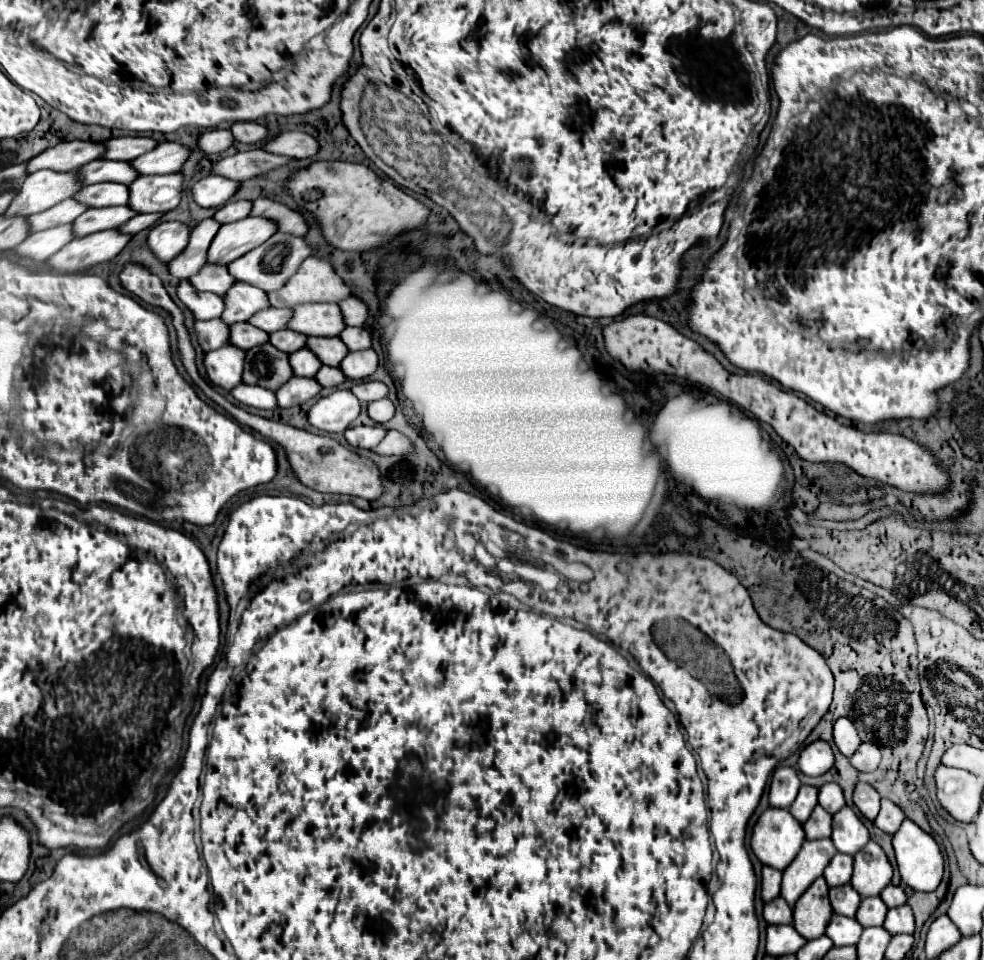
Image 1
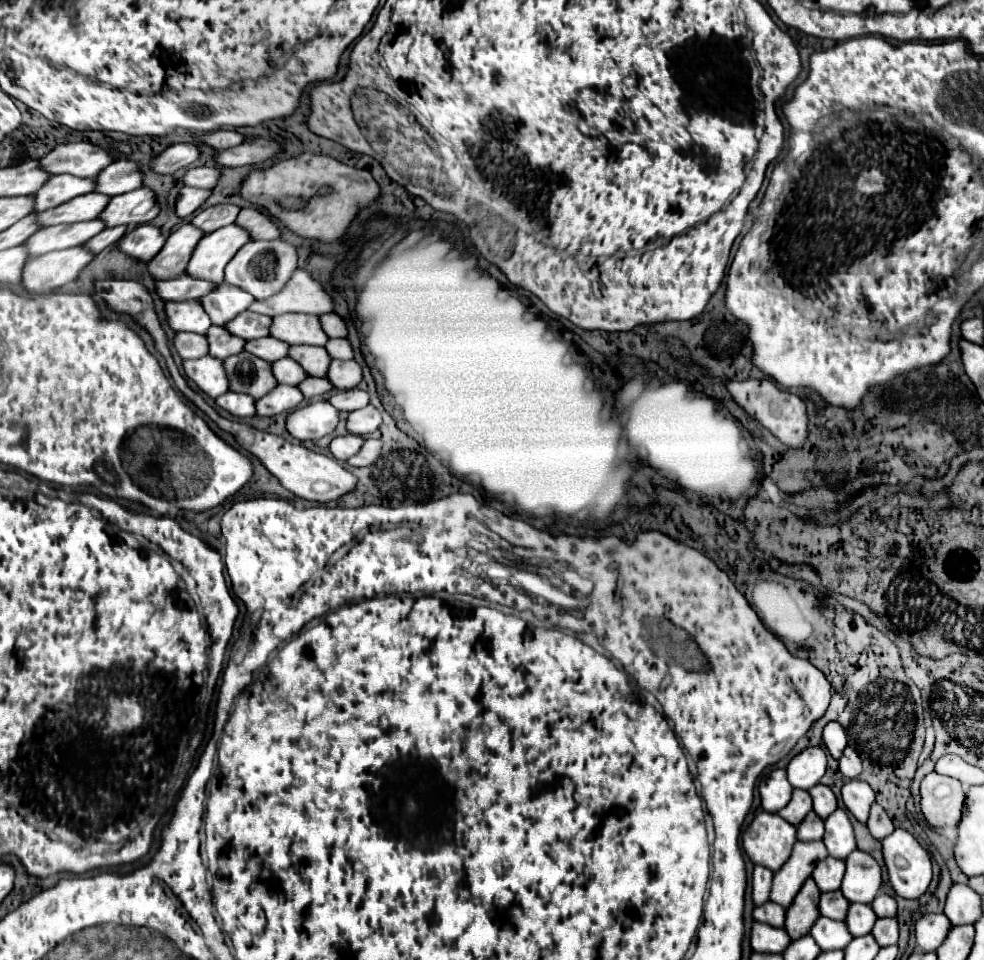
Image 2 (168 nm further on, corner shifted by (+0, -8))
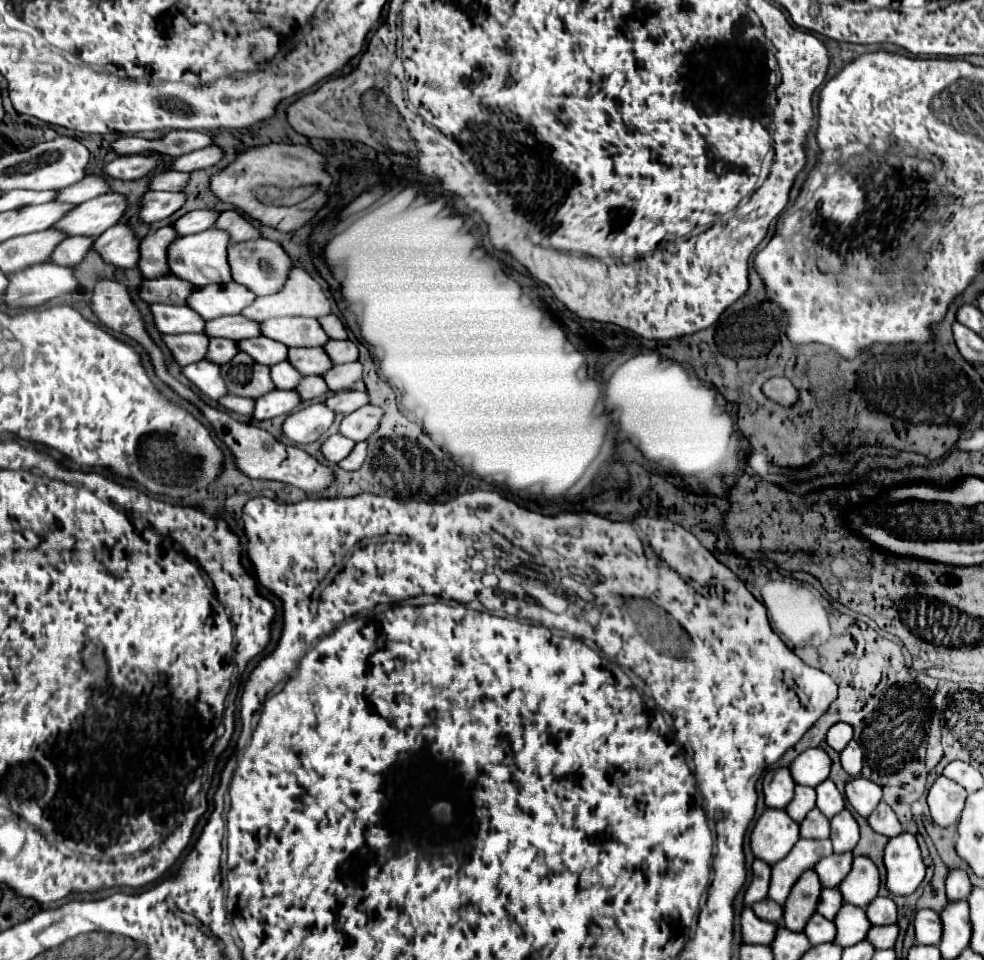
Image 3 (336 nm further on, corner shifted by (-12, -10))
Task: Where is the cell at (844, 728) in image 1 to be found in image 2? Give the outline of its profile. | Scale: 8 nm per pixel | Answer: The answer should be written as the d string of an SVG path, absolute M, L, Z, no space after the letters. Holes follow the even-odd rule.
M838 722L826 724L826 728L824 728L824 744L826 744L828 752L832 754L832 758L836 758L836 760L842 758L842 752L846 748L848 740L846 740L844 728Z

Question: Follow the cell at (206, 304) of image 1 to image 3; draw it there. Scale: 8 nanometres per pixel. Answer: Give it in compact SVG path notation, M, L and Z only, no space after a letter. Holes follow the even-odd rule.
M150 304L150 312L160 334L184 334L204 330L204 320L188 306Z

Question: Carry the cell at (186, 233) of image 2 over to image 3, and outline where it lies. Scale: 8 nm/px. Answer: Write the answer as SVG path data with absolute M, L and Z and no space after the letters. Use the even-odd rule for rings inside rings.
M158 228L148 236L140 238L140 260L138 270L144 278L160 278L168 274L168 244L176 238L176 232L170 228Z

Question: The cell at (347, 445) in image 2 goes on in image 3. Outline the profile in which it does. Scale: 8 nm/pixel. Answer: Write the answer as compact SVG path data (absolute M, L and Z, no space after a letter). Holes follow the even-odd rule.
M334 434L320 446L320 452L328 462L338 464L342 458L346 458L352 452L352 448L354 448L354 442L350 438L342 438L342 434Z

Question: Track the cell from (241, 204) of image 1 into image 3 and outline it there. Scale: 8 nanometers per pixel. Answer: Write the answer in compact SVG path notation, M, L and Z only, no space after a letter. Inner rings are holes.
M196 210L196 212L188 212L184 216L180 216L172 228L176 230L178 236L186 236L186 234L196 234L202 230L208 230L214 226L216 218L220 212L214 210Z

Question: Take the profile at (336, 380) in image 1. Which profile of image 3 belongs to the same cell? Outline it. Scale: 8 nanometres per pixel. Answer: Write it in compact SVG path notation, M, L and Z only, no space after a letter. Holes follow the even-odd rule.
M304 376L302 382L296 386L298 390L298 396L306 402L306 400L314 400L314 398L320 398L328 392L326 388L326 382L322 376Z

